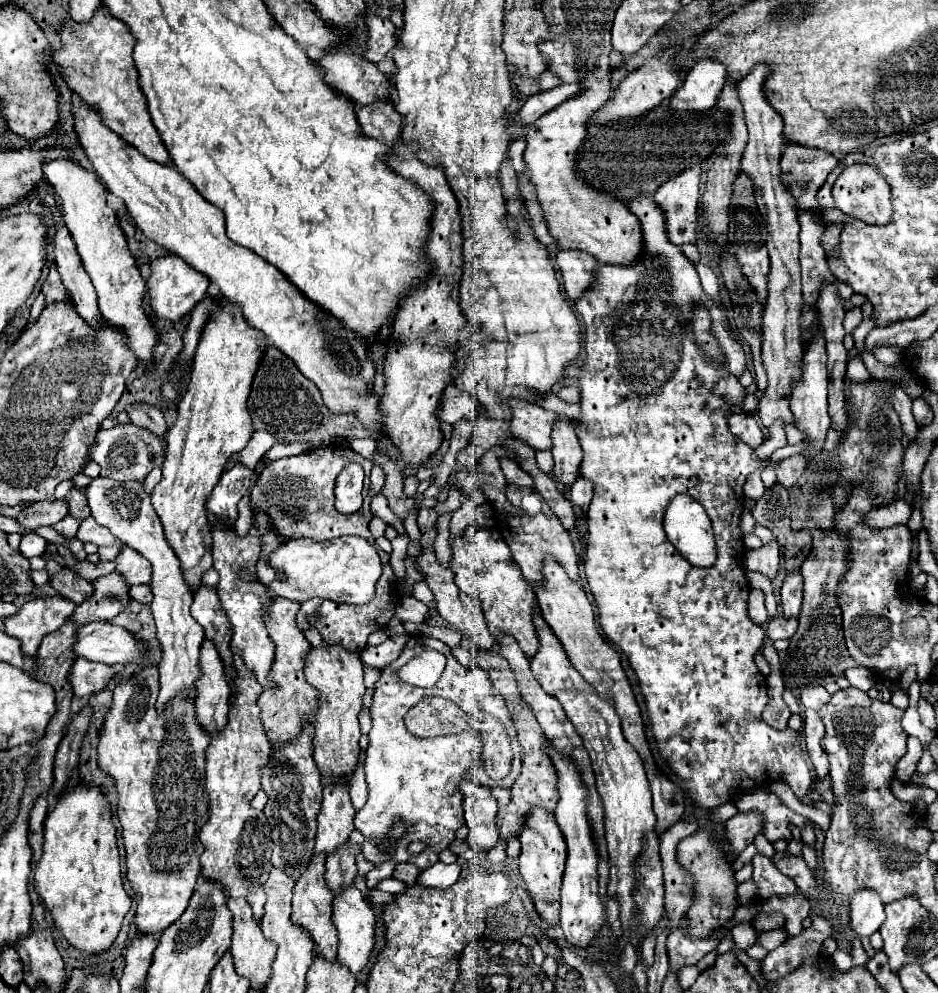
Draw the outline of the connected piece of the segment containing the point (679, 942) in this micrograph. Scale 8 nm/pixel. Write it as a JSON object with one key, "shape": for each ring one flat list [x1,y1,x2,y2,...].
{"shape":[[680,920,680,928,676,928,666,942,666,952,668,952,668,960,670,960,670,970,678,972,682,966,694,966,702,956,706,956,714,946,718,946,722,932,718,930,714,932,710,938,688,938,686,932,682,930,684,920]]}

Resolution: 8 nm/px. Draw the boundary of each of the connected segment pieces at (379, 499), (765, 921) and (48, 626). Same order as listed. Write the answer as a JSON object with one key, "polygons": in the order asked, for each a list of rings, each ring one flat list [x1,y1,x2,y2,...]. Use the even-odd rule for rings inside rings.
{"polygons":[[[378,493,371,501,371,511,374,516,382,519,386,524,394,526,398,535,403,535,406,530,402,521,390,510,388,502,382,494]],[[772,914,772,916,756,916,756,922,752,922,752,926,756,930,774,930,774,928,782,928,784,926,784,916,780,914]],[[62,596,26,602,18,614,6,620,6,634,22,642,22,652,34,656,42,638,56,632,74,612,76,604]]]}

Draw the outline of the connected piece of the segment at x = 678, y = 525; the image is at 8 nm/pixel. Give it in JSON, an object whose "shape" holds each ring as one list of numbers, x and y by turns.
{"shape":[[676,496,666,510,664,516,664,530,668,534,668,540,676,546,676,550,694,566,708,568,716,560,716,544,714,544,714,532,710,526,710,518,706,510,700,506,700,502,692,500,690,496]]}

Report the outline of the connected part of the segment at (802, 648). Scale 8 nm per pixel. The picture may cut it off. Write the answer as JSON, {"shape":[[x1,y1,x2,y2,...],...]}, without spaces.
{"shape":[[812,522,806,524,812,530,814,540,814,558,806,558,800,572,804,576,804,600,800,612,800,624,796,634,790,638,790,646,782,658,782,678,784,688,794,690,800,686,810,686,820,682,826,676,842,676,846,668,858,666,858,662,848,654,844,634,842,634,842,610,838,608,836,588,840,576,846,572,846,546,850,544,848,536,842,536,832,530,820,530]]}

